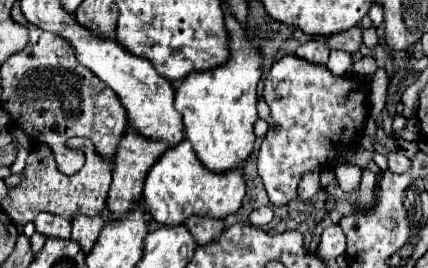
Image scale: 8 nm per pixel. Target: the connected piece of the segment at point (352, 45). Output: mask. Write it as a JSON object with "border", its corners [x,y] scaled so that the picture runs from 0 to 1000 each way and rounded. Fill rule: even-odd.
{"border":[[[822,101],[813,116],[799,116],[799,123],[780,123],[762,146],[766,175],[771,183],[799,183],[799,190],[813,190],[813,198],[827,198],[841,183],[841,160],[846,160],[846,116],[841,101]]]}

